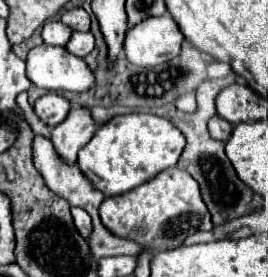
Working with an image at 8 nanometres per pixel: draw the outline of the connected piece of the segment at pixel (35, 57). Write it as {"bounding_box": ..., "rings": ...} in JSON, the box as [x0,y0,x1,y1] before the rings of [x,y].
{"bounding_box":[27,45,95,93],"rings":[[[39,45],[29,51],[27,77],[33,85],[49,91],[85,93],[95,87],[95,73],[89,65],[65,47],[53,45]]]}

